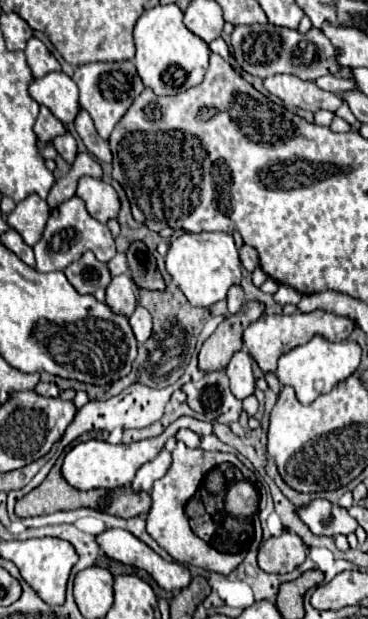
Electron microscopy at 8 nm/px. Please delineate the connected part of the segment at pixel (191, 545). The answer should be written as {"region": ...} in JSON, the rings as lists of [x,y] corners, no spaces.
{"region":[[[177,441],[175,451],[171,453],[173,461],[169,471],[165,473],[165,477],[157,479],[153,483],[153,491],[151,491],[151,509],[147,513],[147,533],[159,543],[159,547],[163,547],[175,561],[179,563],[187,563],[187,565],[195,565],[195,567],[203,567],[207,571],[219,573],[219,575],[229,575],[247,555],[245,547],[239,553],[221,553],[217,549],[213,549],[211,545],[207,545],[205,541],[201,541],[189,527],[187,517],[185,517],[185,503],[197,493],[199,485],[203,483],[203,477],[213,471],[213,467],[221,465],[221,463],[233,463],[241,473],[245,473],[251,479],[251,471],[245,469],[245,465],[231,453],[219,453],[219,451],[203,451],[203,449],[189,449],[183,441]]]}

